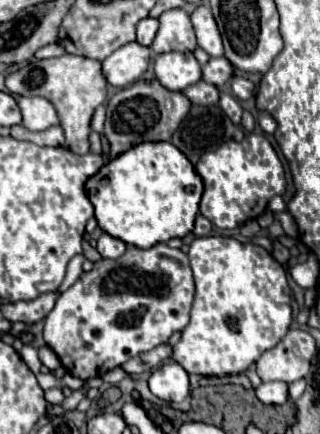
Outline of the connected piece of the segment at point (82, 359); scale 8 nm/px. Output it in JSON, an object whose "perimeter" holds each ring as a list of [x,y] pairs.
{"perimeter":[[[155,244],[147,250],[127,246],[119,264],[117,260],[95,262],[91,272],[83,272],[81,278],[57,298],[55,308],[45,318],[45,342],[59,356],[69,374],[81,380],[103,376],[107,370],[125,364],[129,358],[165,344],[173,332],[183,330],[189,324],[193,294],[195,282],[187,254],[169,248],[167,244]]]}

